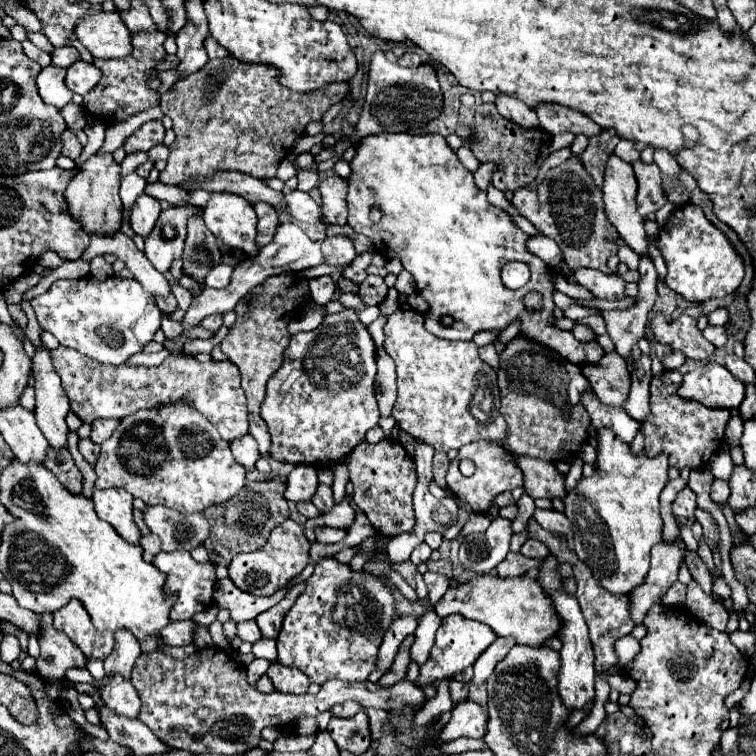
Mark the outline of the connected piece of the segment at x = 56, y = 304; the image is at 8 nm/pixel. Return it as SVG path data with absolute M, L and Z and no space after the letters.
M91 275L75 281L59 279L47 293L31 299L31 307L41 329L51 331L61 345L109 365L121 365L139 353L145 343L153 341L155 331L161 327L161 311L155 299L135 279L109 277L97 281Z

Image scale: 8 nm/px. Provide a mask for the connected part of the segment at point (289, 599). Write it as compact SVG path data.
M303 583L295 585L293 589L289 589L289 593L287 593L275 607L271 607L269 611L265 611L265 613L261 613L261 615L257 617L257 625L259 625L261 633L263 633L263 637L273 639L278 637L279 627L281 627L281 623L283 623L283 615L287 613L287 607L289 607L291 603L295 603L295 595L299 593L299 587L303 587Z

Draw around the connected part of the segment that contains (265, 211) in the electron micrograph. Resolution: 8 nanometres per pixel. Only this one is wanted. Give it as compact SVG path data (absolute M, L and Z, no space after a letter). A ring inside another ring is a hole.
M255 203L255 211L259 215L259 225L257 225L257 247L265 247L267 243L271 243L271 239L277 233L277 225L279 225L279 217L275 207L271 207L269 203Z

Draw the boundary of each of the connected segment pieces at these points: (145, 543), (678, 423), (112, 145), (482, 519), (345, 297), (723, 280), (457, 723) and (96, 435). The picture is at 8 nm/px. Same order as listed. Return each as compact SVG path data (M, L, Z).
M143 535L139 545L141 545L143 551L145 551L145 553L143 553L143 559L145 559L147 563L151 563L153 557L161 551L161 539L159 539L157 535Z
M663 371L651 381L651 417L641 425L645 437L645 451L649 457L659 453L669 455L669 465L675 469L703 469L709 459L721 449L727 421L731 417L729 409L709 409L695 401L685 401L677 395L681 383L681 373Z
M159 105L143 111L136 116L130 117L121 123L115 123L106 128L105 141L100 148L101 153L113 153L118 147L120 147L125 139L134 133L143 123L150 120L162 119L164 114L161 111Z
M473 513L469 515L469 521L465 523L465 527L461 529L461 535L471 535L471 533L481 533L489 527L491 519L487 515L479 515L479 513Z
M341 293L337 299L339 299L339 303L345 305L345 307L353 307L353 309L357 309L357 311L363 309L363 303L361 303L359 295L353 295L353 293Z
M685 203L677 207L671 219L665 223L663 233L659 231L657 245L667 265L667 285L693 303L725 297L733 293L743 281L743 257L735 251L727 235L719 231L697 205Z
M461 701L451 709L451 721L443 727L441 739L443 741L453 741L459 737L483 737L487 731L487 715L485 711L473 703L473 701Z
M97 419L97 421L91 423L91 425L93 425L91 441L95 441L95 443L105 443L105 441L113 435L113 431L117 429L119 421L115 421L115 419Z

